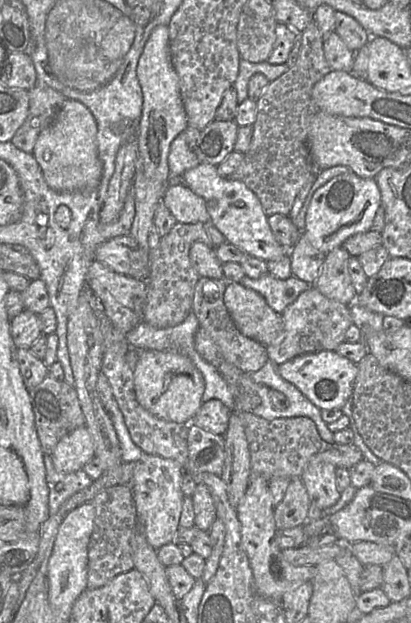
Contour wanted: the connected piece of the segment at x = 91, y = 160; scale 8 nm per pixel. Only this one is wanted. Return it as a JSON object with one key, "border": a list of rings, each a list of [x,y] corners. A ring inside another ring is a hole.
{"border":[[[66,100],[52,124],[40,133],[33,156],[52,190],[73,192],[99,186],[103,164],[98,154],[97,131],[97,123],[91,111],[83,103]]]}

